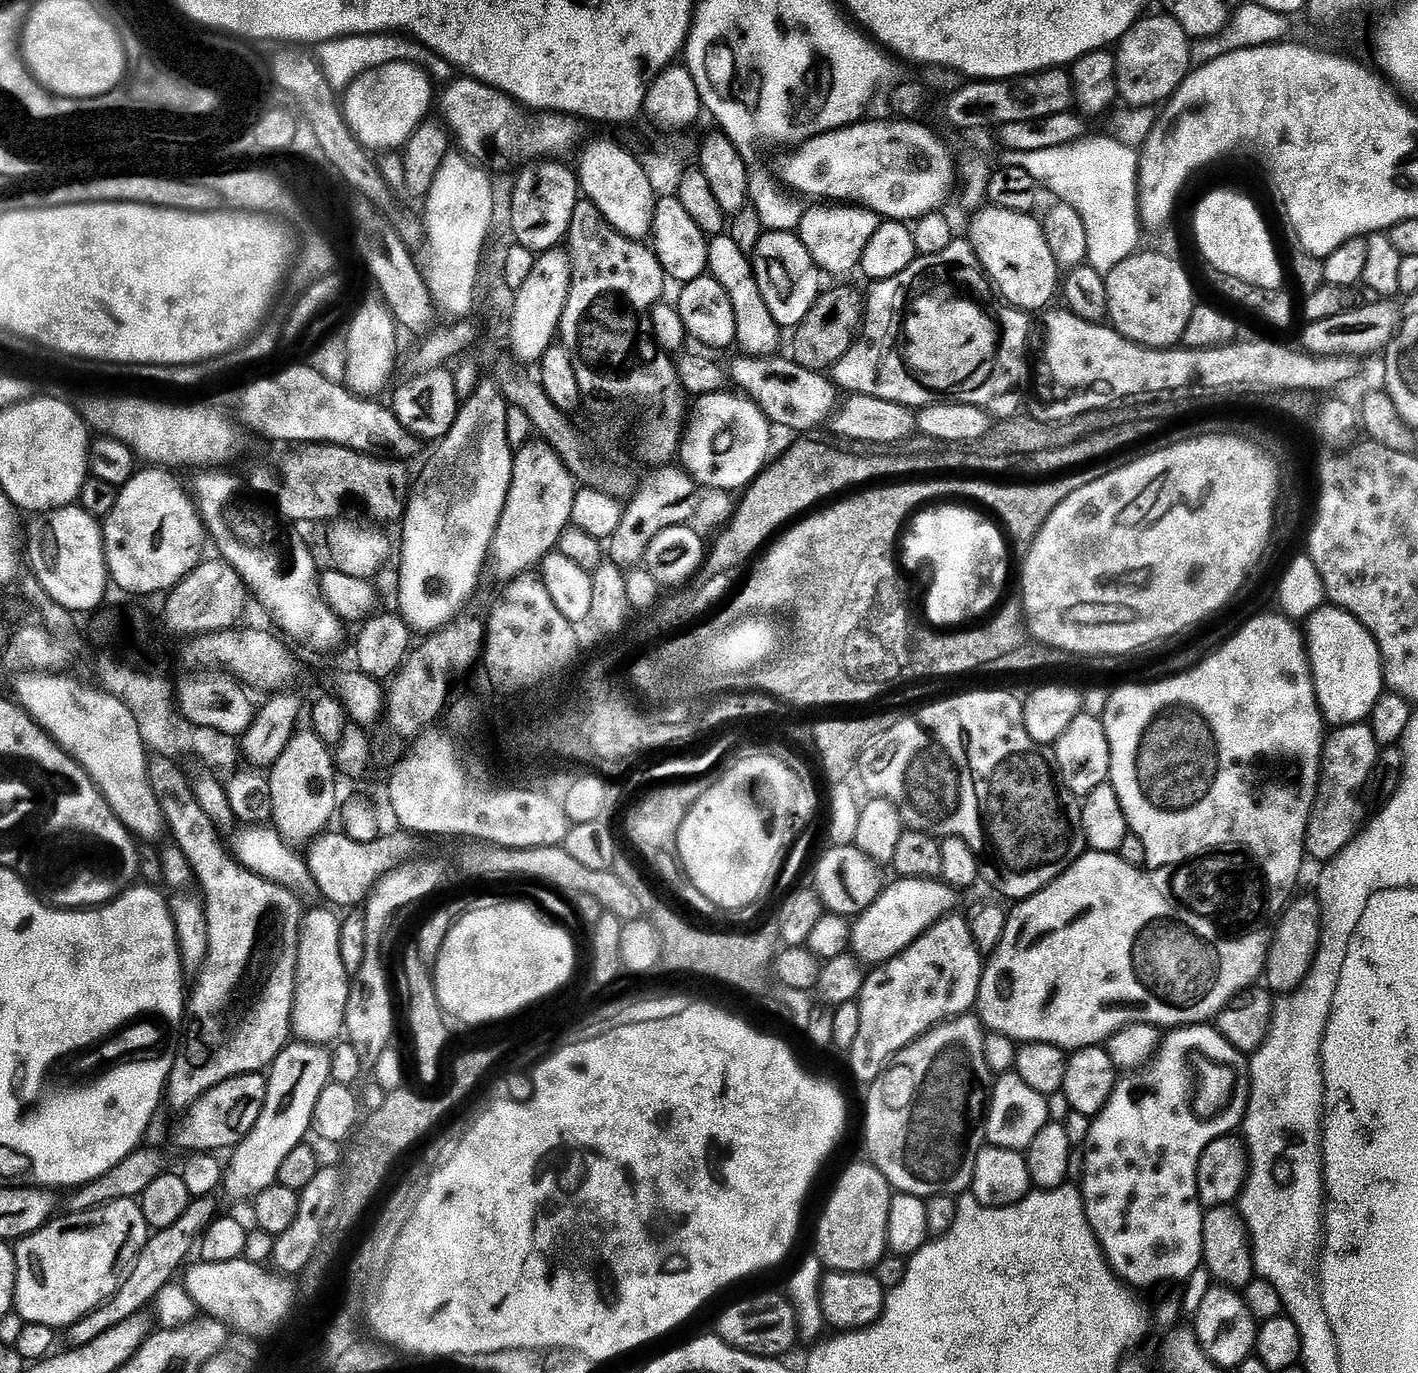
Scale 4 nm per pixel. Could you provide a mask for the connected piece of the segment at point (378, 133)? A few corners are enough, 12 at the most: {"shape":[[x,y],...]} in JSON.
{"shape":[[419,64],[363,73],[342,109],[361,147],[405,147],[434,108]]}

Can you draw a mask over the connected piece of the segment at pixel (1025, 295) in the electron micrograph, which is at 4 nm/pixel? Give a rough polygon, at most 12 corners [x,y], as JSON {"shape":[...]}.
{"shape":[[991,206],[971,220],[995,291],[1036,314],[1062,268],[1041,221]]}

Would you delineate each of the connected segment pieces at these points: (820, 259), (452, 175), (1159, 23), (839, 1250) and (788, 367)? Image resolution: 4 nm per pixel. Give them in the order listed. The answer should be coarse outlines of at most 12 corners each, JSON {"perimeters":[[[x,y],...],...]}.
{"perimeters":[[[820,202],[803,209],[798,235],[821,273],[860,267],[881,217]],[[447,154],[416,263],[435,311],[465,319],[492,224],[492,179]],[[1172,16],[1137,20],[1114,52],[1133,109],[1171,100],[1194,40]],[[875,1164],[840,1176],[816,1228],[834,1272],[889,1251],[894,1189]],[[747,354],[727,365],[777,429],[808,434],[838,389],[803,362]]]}

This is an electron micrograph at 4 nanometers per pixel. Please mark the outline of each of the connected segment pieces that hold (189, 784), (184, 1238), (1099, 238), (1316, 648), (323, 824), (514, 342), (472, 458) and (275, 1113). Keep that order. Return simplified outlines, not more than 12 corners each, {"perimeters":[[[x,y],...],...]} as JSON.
{"perimeters":[[[175,759],[151,761],[171,839],[204,887],[209,950],[190,1016],[212,1032],[260,928],[240,866]],[[215,1195],[193,1199],[149,1239],[103,1307],[67,1329],[73,1345],[141,1315],[189,1263],[212,1221]],[[1092,134],[1018,167],[1078,212],[1087,263],[1141,247],[1141,157]],[[1344,608],[1308,617],[1316,696],[1332,726],[1367,721],[1380,647]],[[297,731],[269,777],[271,823],[315,839],[336,812],[333,749]],[[567,251],[537,255],[515,289],[510,349],[535,365],[557,339],[572,285]],[[481,379],[402,521],[402,618],[467,607],[510,494],[510,405]],[[294,1042],[270,1069],[254,1130],[226,1184],[248,1198],[278,1181],[333,1083],[331,1051]]]}

